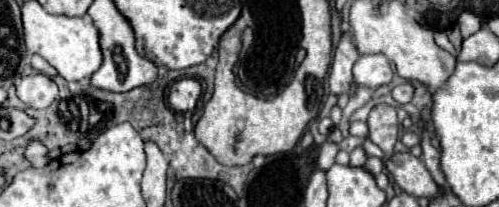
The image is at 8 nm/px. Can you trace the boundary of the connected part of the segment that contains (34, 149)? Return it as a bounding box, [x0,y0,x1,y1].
[24,140,50,168]

